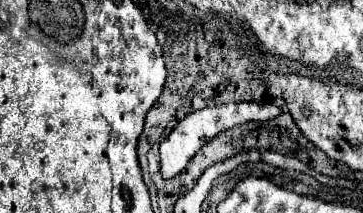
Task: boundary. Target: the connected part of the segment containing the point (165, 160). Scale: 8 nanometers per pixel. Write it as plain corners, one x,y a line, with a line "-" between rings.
257,102
223,104
223,106
203,108
203,110
187,114
183,120
179,120
175,130
161,144
161,176
163,178
175,178
187,166
187,162
197,154
197,150
201,146
205,146
209,138
215,138
219,132
229,130
229,128
239,126
239,124
245,124
245,122
267,122
279,114
281,114
281,108
275,106
273,102
269,102
269,104
257,104

